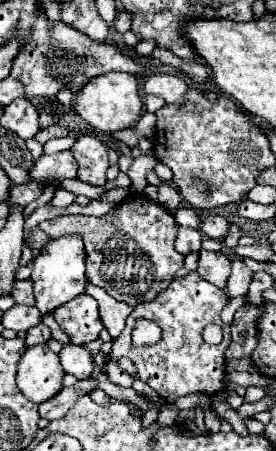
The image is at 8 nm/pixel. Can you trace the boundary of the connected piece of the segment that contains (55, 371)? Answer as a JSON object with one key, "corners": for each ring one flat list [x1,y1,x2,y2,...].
{"corners":[[46,345,28,347,18,361,16,383,22,395,34,403,42,403,56,395,62,387,64,371,58,355]]}

